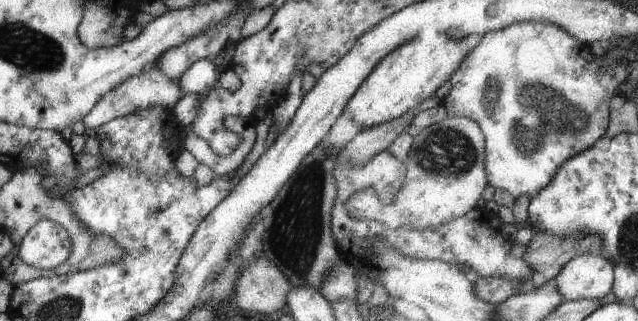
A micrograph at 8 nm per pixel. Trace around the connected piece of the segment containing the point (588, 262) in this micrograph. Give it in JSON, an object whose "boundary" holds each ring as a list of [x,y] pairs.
{"boundary":[[[580,254],[572,258],[546,284],[558,288],[564,301],[599,300],[611,292],[615,278],[614,264],[604,256]]]}

